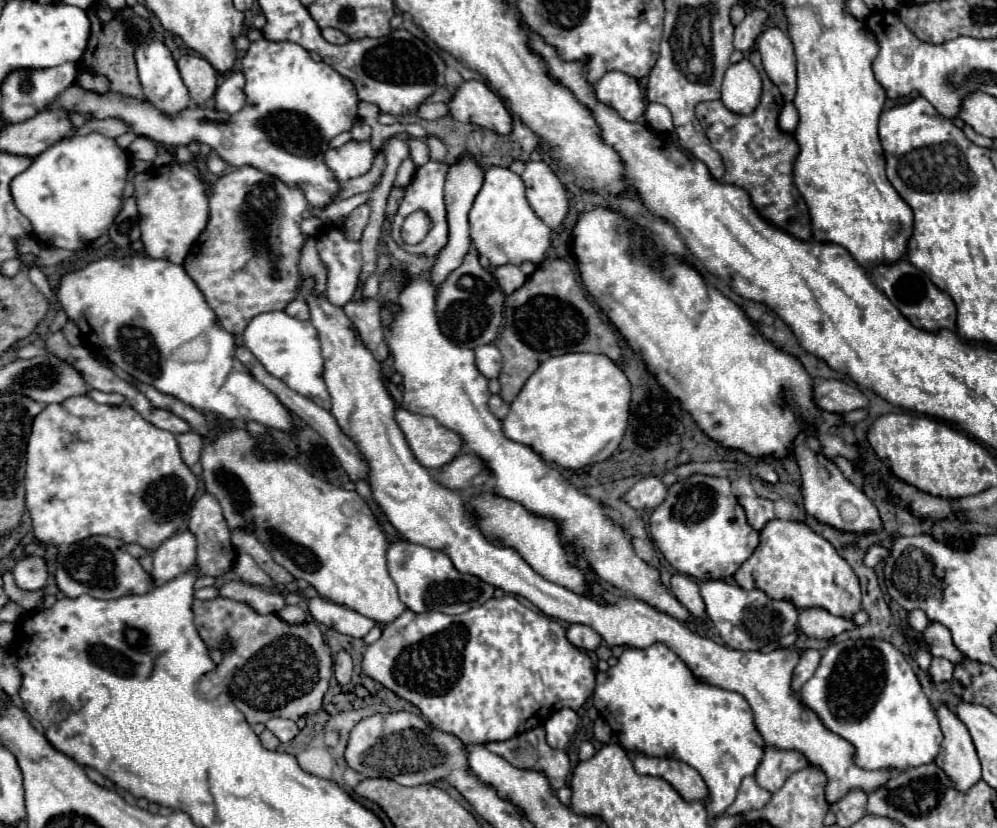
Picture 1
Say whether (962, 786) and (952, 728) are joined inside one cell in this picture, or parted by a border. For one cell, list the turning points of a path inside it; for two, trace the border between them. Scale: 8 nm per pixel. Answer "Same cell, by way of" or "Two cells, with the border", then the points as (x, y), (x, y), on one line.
Same cell, by way of (959, 757)

